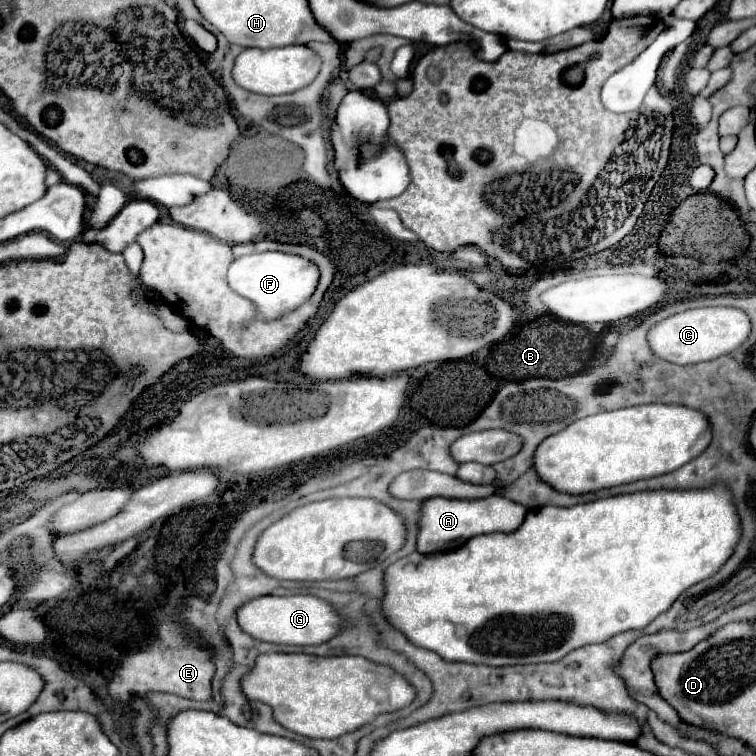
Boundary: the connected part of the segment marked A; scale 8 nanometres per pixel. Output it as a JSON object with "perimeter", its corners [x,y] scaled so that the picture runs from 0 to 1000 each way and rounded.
{"perimeter":[[[651,655],[640,660],[608,663],[590,657],[571,657],[561,663],[558,684],[556,684],[556,708],[553,708],[553,729],[556,731],[577,731],[593,729],[614,721],[614,716],[640,708],[640,705],[680,705],[688,697],[698,673],[688,665],[680,665],[664,655]]]}

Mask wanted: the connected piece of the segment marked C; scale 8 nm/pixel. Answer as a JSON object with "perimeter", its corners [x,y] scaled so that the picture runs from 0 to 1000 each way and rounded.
{"perimeter":[[[929,406],[894,414],[873,427],[868,427],[857,438],[860,462],[878,478],[910,483],[910,480],[929,480],[944,478],[950,472],[966,470],[974,464],[995,440],[992,419],[974,406]]]}

